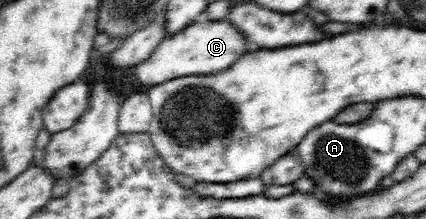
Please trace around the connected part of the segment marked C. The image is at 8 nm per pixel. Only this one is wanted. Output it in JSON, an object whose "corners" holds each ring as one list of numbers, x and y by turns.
{"corners":[[229,19,196,22,177,34,165,37,148,60,137,64,135,76,143,84,151,86,183,76,211,76,231,68,252,49,247,35]]}

